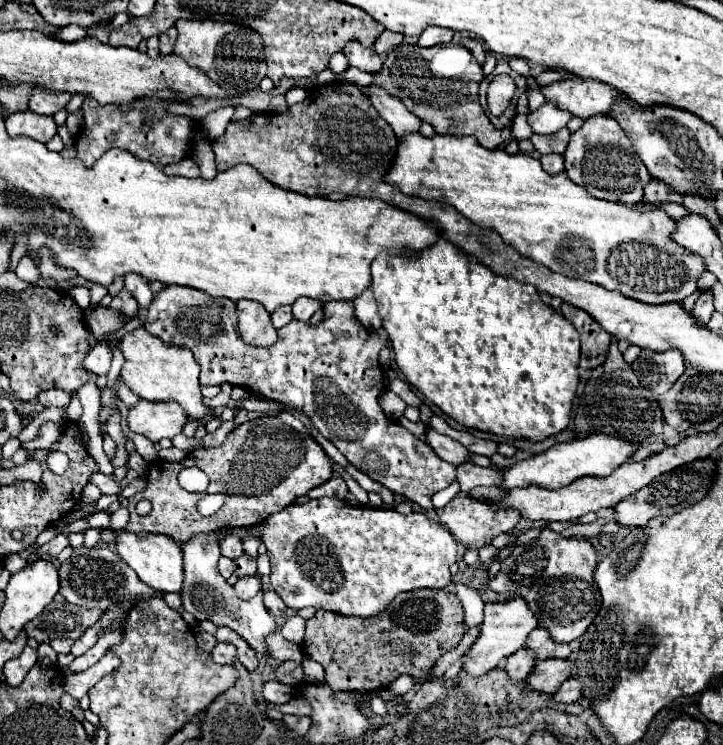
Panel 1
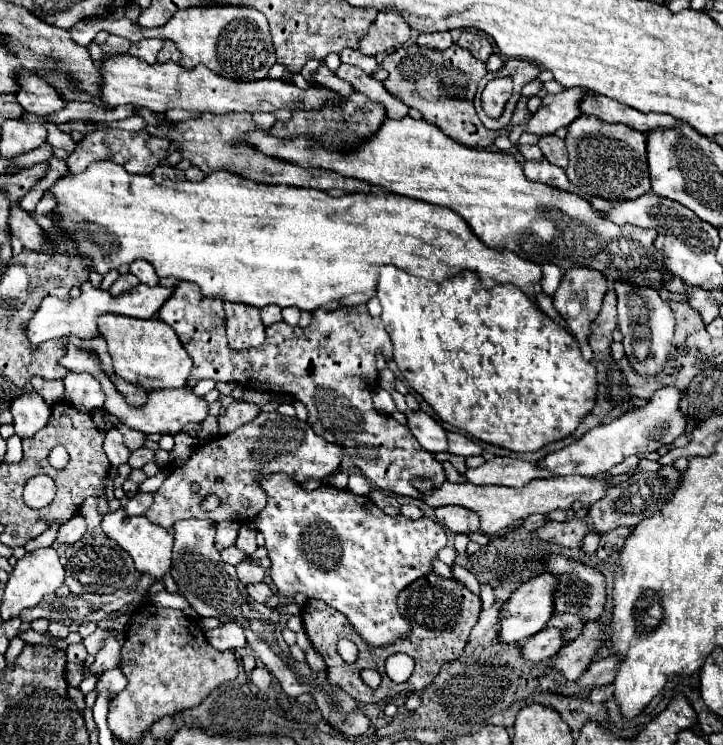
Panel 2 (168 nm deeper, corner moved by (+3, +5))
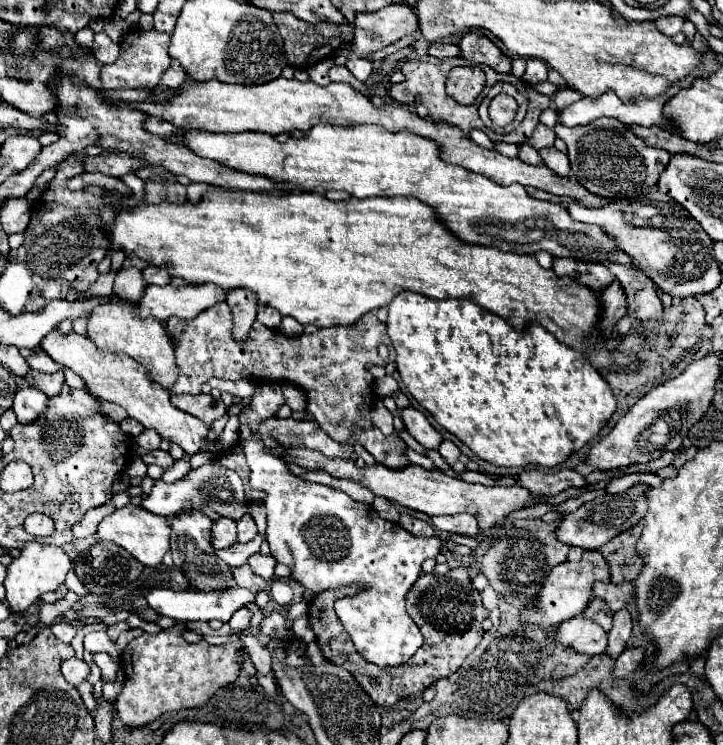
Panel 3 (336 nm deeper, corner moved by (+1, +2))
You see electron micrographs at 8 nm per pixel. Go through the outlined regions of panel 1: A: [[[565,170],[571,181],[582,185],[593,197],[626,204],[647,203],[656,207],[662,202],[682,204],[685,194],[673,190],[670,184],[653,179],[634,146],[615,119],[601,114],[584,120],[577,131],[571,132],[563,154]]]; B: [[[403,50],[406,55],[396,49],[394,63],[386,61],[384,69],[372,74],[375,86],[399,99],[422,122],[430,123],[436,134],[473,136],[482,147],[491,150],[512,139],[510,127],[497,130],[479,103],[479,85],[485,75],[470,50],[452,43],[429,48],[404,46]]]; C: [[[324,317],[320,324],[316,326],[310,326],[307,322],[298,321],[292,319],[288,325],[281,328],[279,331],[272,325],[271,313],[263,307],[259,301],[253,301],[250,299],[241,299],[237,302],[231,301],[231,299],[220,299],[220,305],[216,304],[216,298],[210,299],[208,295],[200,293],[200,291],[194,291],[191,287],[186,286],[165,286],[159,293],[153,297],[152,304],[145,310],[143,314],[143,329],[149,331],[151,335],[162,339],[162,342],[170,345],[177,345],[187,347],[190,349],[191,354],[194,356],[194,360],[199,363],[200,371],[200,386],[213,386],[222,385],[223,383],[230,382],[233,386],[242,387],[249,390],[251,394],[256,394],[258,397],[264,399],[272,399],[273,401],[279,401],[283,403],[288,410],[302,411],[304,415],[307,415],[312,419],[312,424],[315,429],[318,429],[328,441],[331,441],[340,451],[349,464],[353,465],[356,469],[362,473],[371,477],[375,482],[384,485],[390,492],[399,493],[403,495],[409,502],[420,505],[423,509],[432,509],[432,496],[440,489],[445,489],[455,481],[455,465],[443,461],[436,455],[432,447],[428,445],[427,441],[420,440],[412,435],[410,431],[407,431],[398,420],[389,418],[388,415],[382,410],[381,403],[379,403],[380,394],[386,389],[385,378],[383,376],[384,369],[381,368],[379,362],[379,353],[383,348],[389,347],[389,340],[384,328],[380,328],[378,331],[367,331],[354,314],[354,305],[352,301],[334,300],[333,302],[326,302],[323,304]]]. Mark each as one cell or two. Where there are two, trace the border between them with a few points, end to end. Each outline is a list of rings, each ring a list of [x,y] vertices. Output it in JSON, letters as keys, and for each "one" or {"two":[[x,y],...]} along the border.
{"A":{"two":[[651,180],[642,187],[642,201]]},"B":"one","C":{"two":[[236,302],[237,332],[246,342],[261,346],[271,344],[278,338],[278,331]]}}

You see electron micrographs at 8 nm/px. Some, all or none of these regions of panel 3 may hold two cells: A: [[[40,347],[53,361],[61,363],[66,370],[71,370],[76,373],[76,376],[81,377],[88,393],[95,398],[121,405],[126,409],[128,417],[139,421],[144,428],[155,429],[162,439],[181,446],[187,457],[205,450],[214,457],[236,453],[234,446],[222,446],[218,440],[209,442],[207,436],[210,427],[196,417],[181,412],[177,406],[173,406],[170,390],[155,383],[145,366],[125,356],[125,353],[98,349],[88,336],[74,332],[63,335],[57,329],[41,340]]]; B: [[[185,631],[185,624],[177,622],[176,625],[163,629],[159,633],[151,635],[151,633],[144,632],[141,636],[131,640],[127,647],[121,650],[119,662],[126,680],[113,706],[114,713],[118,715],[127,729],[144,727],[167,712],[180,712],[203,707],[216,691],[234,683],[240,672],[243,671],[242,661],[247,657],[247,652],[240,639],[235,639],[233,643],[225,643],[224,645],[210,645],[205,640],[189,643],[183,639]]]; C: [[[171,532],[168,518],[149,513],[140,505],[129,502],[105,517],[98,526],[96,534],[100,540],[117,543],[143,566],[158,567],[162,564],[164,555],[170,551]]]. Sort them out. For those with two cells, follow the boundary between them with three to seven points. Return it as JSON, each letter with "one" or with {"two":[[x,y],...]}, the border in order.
{"A":"one","B":"one","C":"one"}

